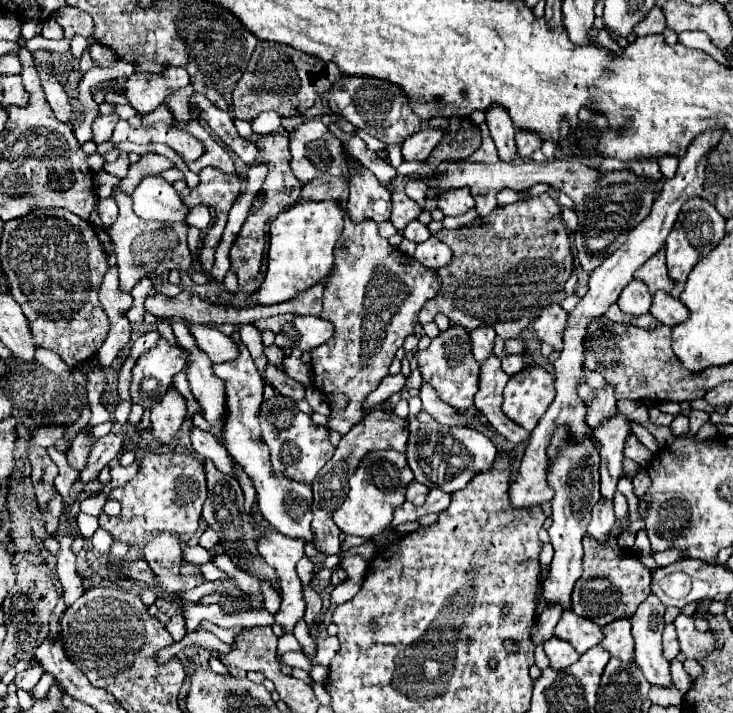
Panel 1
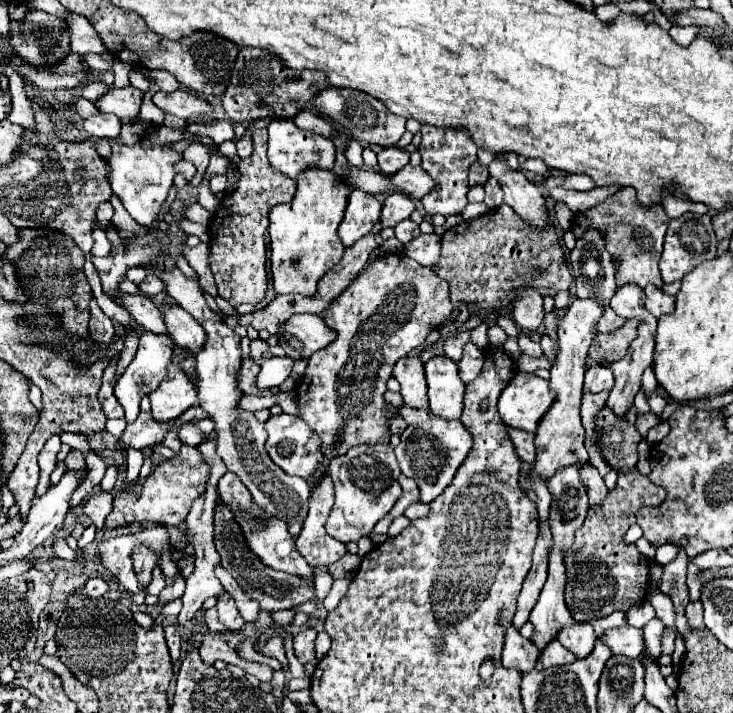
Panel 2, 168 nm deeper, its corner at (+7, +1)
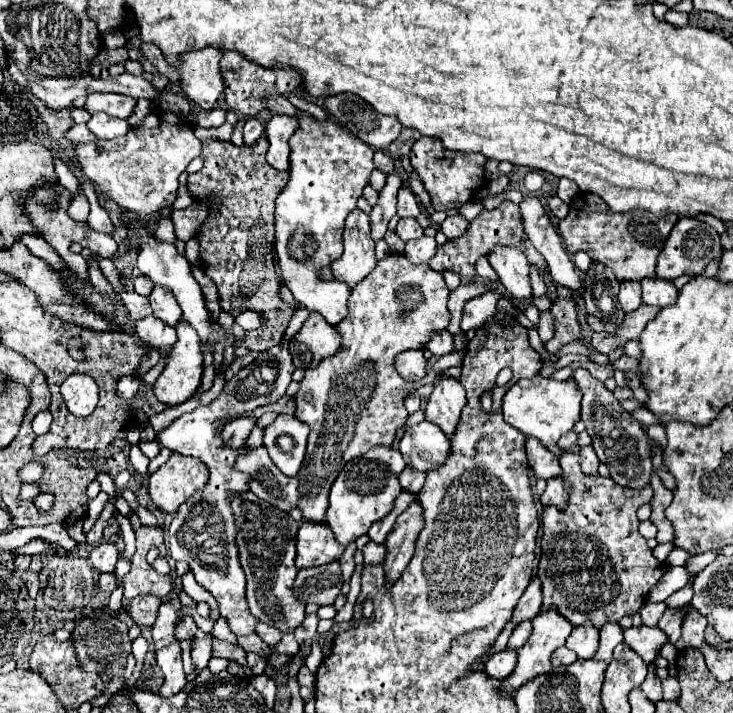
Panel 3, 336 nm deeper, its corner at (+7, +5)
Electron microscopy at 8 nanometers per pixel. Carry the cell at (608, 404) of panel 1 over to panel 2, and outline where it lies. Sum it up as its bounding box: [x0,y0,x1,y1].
[585,366,613,394]

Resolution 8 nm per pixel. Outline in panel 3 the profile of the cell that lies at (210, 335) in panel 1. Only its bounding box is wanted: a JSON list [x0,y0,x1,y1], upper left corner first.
[149,286,183,326]

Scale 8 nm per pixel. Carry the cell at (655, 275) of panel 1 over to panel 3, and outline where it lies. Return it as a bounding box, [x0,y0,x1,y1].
[559,192,679,282]

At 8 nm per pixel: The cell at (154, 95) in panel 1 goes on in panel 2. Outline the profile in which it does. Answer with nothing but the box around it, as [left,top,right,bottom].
[97,86,143,122]

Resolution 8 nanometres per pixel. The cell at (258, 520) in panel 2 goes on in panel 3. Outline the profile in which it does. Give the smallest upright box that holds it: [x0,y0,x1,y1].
[231,492,305,634]

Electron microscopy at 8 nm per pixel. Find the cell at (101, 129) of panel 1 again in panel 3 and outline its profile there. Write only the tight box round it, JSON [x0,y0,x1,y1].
[87,112,129,140]

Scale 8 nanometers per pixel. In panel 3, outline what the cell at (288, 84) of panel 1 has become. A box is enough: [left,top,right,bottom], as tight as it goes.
[219,52,301,118]

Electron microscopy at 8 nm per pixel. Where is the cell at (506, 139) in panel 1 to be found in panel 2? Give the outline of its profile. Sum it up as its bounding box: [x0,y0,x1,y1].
[489,154,547,228]

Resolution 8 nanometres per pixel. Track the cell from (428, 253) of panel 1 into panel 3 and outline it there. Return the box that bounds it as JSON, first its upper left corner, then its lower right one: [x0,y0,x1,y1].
[405,236,435,264]

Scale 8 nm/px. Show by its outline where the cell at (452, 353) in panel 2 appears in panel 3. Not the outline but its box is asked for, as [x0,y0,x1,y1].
[425,330,453,356]

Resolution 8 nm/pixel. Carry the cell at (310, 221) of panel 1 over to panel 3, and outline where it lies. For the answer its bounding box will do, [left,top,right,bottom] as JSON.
[275,112,373,326]

